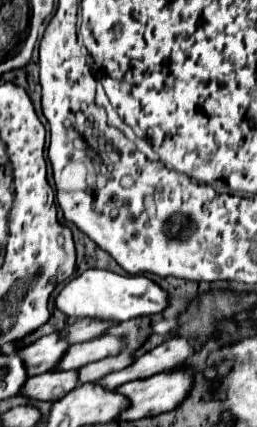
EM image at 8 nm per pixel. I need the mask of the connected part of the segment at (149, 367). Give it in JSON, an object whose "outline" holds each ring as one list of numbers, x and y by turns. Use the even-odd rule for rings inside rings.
{"outline":[[173,337,169,341,165,341,163,345,159,345,157,349,141,355,135,365,129,365,127,369,107,375,103,377,101,383,107,389,117,389,119,385,127,383,127,381,135,381,135,379,145,379,169,369,175,369,179,365,183,365,189,357,193,357,197,353,197,349,183,337]]}

